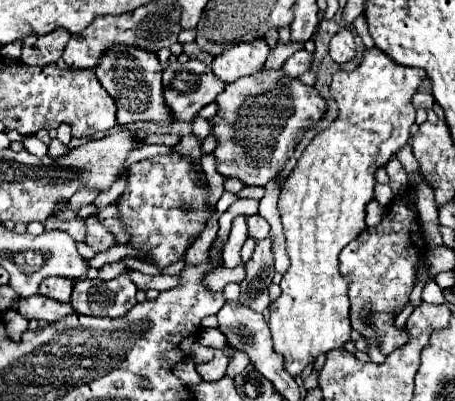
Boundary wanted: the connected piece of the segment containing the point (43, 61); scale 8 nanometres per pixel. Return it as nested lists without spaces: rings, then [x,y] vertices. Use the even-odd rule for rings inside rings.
[[[62,27],[48,35],[28,35],[22,41],[20,61],[26,65],[50,65],[62,57],[62,51],[70,39],[70,33]]]

